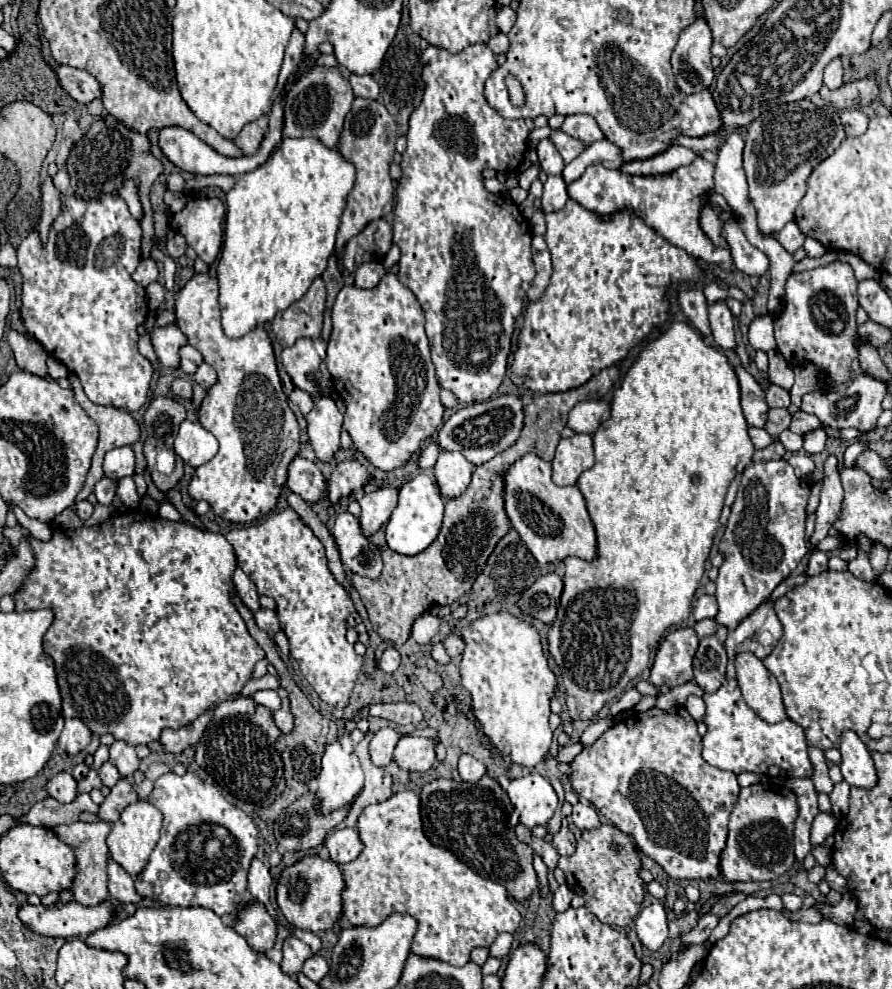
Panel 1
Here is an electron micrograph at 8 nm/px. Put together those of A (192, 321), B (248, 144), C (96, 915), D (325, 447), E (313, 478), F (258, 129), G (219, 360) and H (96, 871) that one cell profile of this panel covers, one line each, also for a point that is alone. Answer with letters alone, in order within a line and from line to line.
A G
B F
C
D
E
H

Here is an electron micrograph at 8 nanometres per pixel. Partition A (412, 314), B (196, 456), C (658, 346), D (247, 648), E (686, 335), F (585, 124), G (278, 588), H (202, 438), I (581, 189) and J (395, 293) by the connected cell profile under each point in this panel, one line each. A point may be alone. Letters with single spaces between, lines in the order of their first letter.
A J
B H
C E
D
F
G
I

